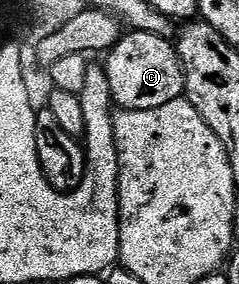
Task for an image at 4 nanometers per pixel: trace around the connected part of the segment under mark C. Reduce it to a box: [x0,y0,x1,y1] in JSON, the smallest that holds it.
[104,31,186,111]

